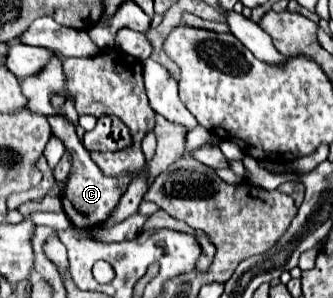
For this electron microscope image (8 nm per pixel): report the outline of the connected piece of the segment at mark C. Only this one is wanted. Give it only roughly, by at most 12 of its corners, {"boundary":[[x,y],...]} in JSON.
{"boundary":[[62,113],[52,133],[72,153],[62,195],[76,227],[108,219],[130,179],[108,179]]}

